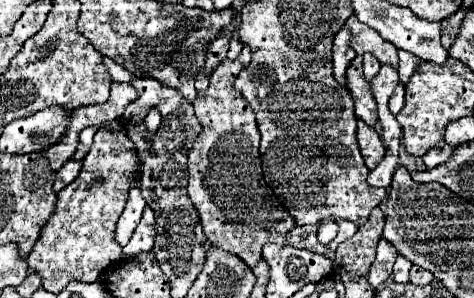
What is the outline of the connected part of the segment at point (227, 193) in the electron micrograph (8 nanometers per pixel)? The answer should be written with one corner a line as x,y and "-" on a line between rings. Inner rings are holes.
244,46
240,56
236,60
224,60
210,76
210,88
206,92
198,92
196,100
194,100
194,110
196,110
196,118
202,124
202,132
200,138
196,138
192,150
188,152
188,196
194,204
194,208
200,214
200,224
204,234
208,236
208,240
212,242
212,246
222,248
226,252
232,252
236,256
240,256
250,268
254,268
260,260
262,260
262,246
270,244
270,242
278,242
278,244
288,244
288,238
282,238
286,234
290,234
296,226
294,218
290,216
290,212
280,206
274,196
272,190
266,186
264,178
262,178
262,168
260,168
260,154
258,154
258,142
260,142
260,132
254,120
254,112
248,104
248,100
236,92
234,88
234,80
238,76
238,72
250,62
250,48

